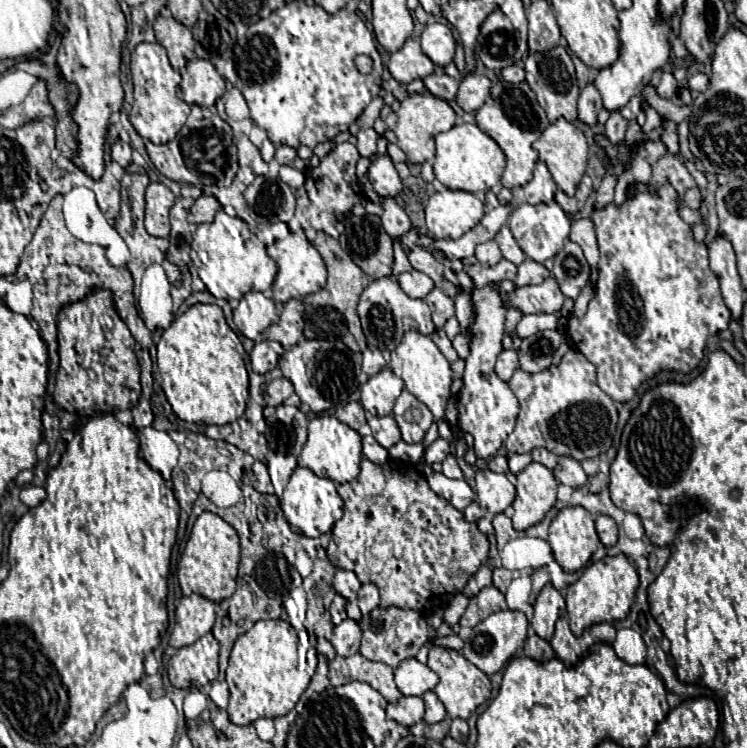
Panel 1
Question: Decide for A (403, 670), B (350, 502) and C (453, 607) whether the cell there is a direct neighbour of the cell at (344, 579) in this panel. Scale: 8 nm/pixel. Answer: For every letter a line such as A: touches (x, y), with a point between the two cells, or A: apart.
A: apart
B: touches (352, 571)
C: apart

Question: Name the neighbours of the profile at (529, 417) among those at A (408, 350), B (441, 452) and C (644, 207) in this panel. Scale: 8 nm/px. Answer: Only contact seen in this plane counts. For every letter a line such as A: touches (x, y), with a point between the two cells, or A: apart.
A: apart
B: apart
C: touches (596, 375)

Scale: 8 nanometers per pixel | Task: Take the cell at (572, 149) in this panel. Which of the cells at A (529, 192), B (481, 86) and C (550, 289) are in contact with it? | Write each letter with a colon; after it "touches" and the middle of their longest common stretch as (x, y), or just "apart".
A: touches (549, 172)
B: apart
C: apart

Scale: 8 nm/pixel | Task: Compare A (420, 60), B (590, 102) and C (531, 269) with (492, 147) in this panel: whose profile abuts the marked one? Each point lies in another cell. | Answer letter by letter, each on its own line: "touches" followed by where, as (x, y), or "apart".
A: apart
B: apart
C: apart

